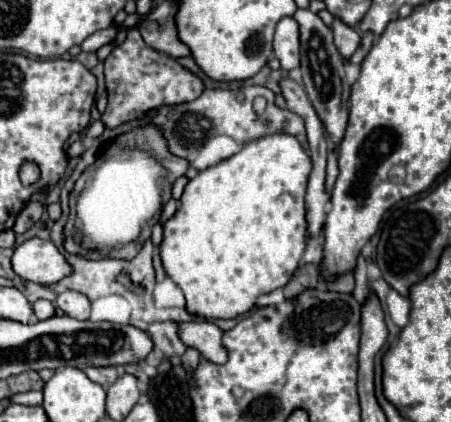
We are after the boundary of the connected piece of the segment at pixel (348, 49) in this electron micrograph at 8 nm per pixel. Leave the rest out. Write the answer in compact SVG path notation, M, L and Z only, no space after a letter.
M339 18L333 20L331 30L333 30L333 40L337 44L337 50L341 52L341 56L349 58L357 50L359 42L361 42L359 32L353 26L347 26L345 22L341 22Z

